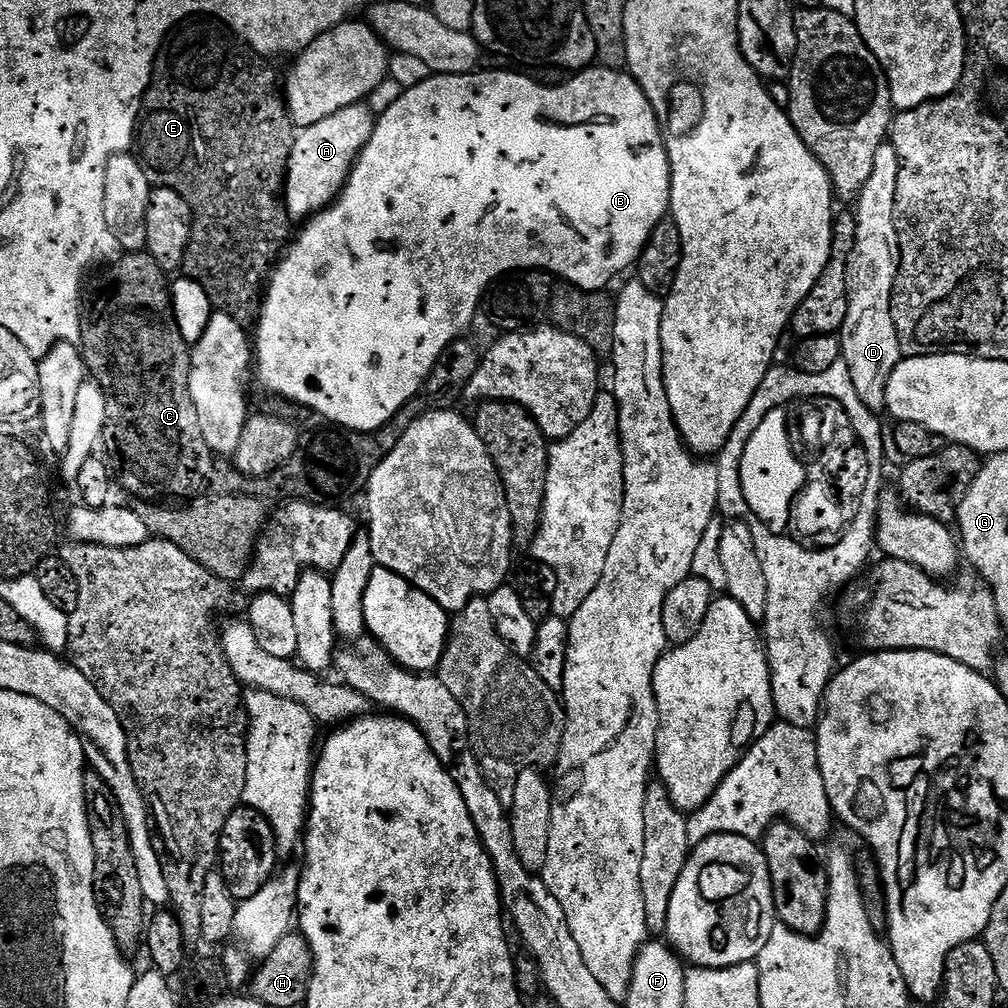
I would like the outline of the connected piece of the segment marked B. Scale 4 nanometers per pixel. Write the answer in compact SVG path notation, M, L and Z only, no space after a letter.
M592 66L581 71L573 80L568 80L565 84L556 84L553 88L547 88L544 84L535 84L528 76L519 76L516 72L480 72L473 70L466 76L441 76L432 74L421 84L401 91L400 97L385 110L379 113L374 134L370 134L370 142L361 150L356 157L356 165L352 167L347 182L344 184L339 196L334 203L325 208L322 212L317 212L315 216L307 221L308 224L300 232L300 237L296 241L293 239L287 245L286 251L281 255L277 265L272 270L272 275L266 285L266 291L262 297L258 323L254 332L254 372L260 375L260 380L272 392L277 392L280 396L285 396L288 400L293 400L296 404L305 404L308 408L313 408L320 416L325 416L325 421L339 426L344 430L354 432L374 432L379 430L383 424L389 424L392 419L400 413L400 409L409 403L408 400L415 392L419 393L424 387L430 370L436 365L436 359L441 356L449 344L461 335L460 332L476 316L476 308L481 307L484 293L496 283L502 276L510 272L521 270L543 270L561 281L574 284L577 288L585 288L591 292L599 292L607 289L608 283L615 278L619 272L624 272L628 267L635 265L640 259L640 252L644 248L645 242L650 238L650 234L658 226L658 222L669 215L672 202L672 163L668 161L668 151L664 145L664 133L660 127L660 122L656 118L656 111L650 106L646 94L640 88L639 82L633 80L631 75L614 68L603 66Z

